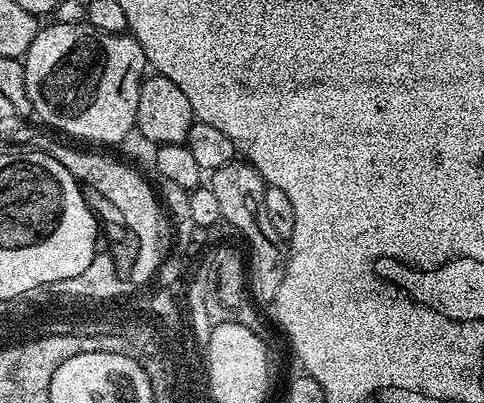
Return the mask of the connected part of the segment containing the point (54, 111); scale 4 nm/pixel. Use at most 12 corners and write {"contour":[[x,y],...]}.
{"contour":[[42,26],[23,57],[32,114],[93,145],[127,138],[139,41]]}

